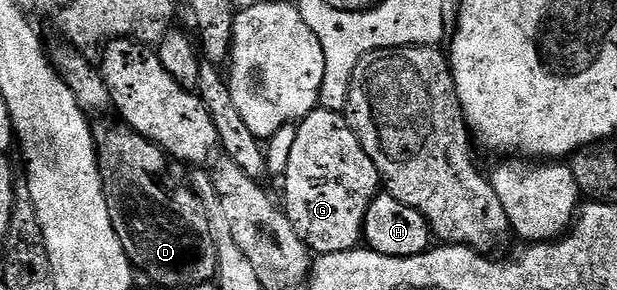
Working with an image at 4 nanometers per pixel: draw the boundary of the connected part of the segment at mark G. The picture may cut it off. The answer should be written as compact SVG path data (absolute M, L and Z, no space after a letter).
M316 107L307 117L297 122L296 143L292 143L292 155L288 155L290 168L285 174L286 203L284 212L296 234L315 254L335 253L359 248L363 240L362 225L366 222L368 207L380 192L380 176L377 164L361 146L352 127L342 113Z

